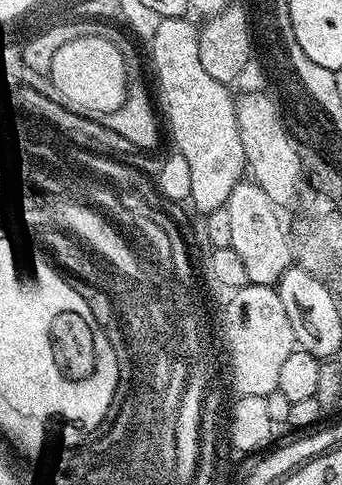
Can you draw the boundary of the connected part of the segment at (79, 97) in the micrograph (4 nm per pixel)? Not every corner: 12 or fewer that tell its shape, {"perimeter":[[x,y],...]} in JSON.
{"perimeter":[[78,38],[53,58],[49,82],[69,111],[106,118],[121,110],[121,50]]}

